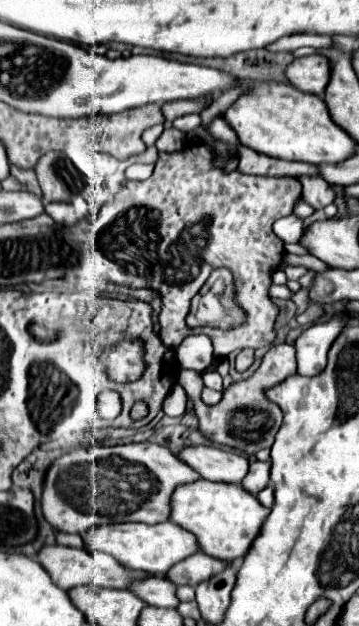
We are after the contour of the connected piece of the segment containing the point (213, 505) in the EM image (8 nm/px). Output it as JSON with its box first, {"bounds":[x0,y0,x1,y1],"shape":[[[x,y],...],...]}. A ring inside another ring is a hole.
{"bounds":[170,479,270,561],"shape":[[[198,479],[174,491],[170,519],[180,527],[188,529],[190,533],[194,533],[204,553],[218,559],[238,561],[250,551],[252,541],[258,537],[262,523],[266,521],[268,515],[270,509],[264,507],[258,501],[258,497],[248,493],[242,485]]]}

